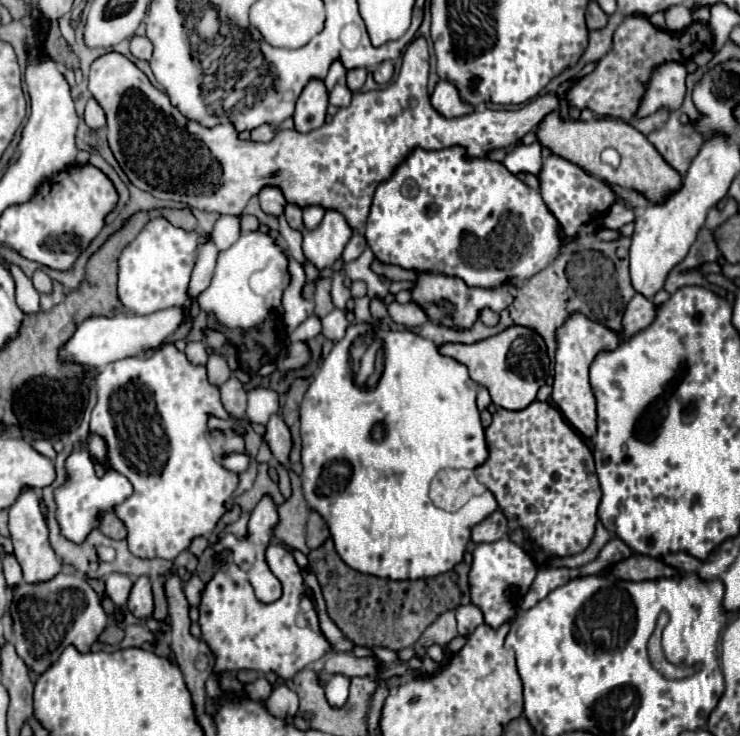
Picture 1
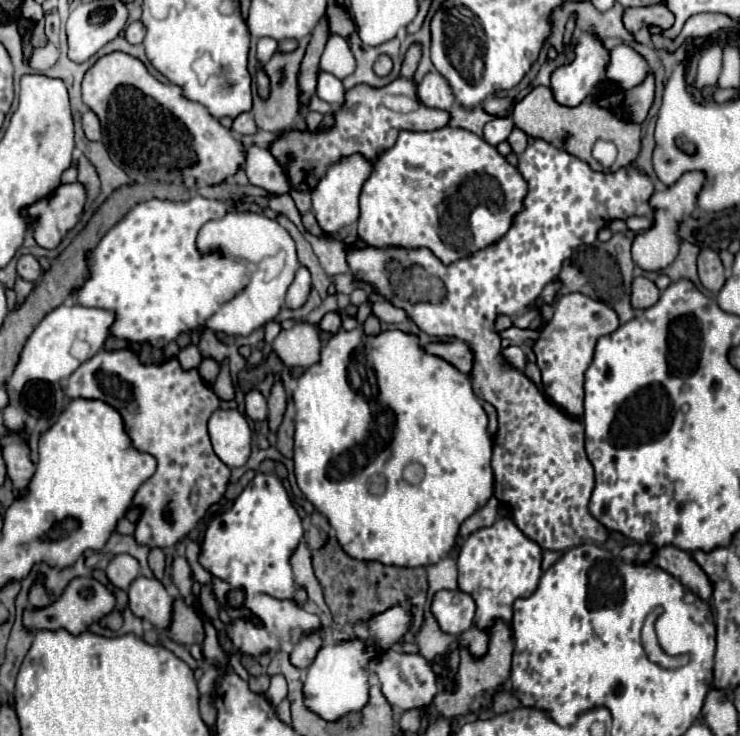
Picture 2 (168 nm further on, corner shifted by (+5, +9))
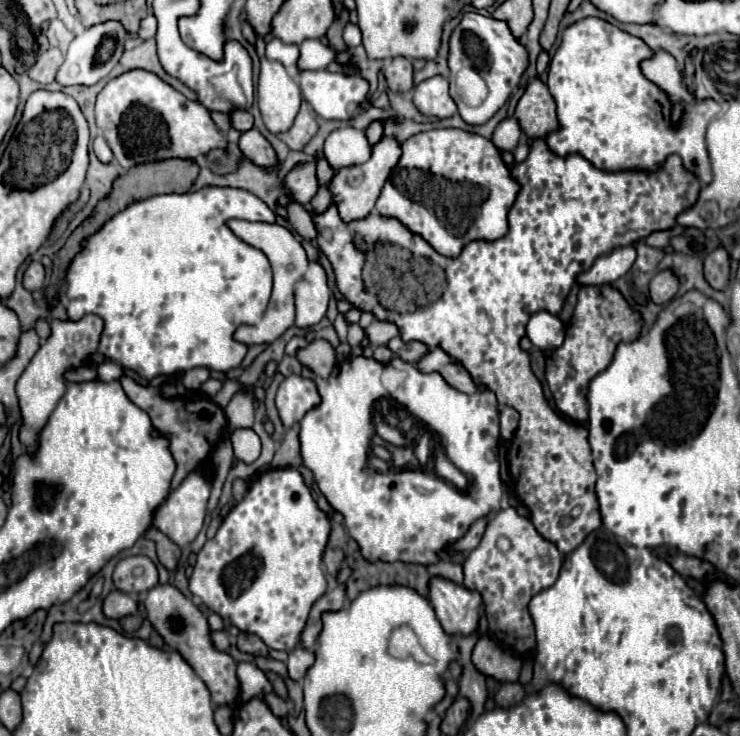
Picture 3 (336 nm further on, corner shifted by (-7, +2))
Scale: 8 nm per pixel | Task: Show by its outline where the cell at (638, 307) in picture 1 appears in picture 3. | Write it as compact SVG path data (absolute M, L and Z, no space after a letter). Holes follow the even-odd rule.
M660 271L652 277L650 281L650 299L656 305L668 303L678 291L678 279L674 277L672 271Z

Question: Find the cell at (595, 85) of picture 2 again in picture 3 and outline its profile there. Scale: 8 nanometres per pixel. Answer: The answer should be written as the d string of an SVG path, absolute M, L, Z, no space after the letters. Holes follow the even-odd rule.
M596 17L582 19L564 29L562 43L552 57L548 71L548 89L558 105L560 129L550 133L546 137L546 143L556 155L580 153L584 159L592 161L592 165L606 171L620 171L620 169L654 171L668 155L676 153L680 155L684 167L692 171L700 179L700 183L710 183L712 173L710 173L710 157L704 131L710 119L714 119L720 113L720 103L700 101L694 105L686 105L684 125L682 129L674 129L670 119L672 103L668 95L660 91L654 83L650 83L640 71L640 61L650 55L652 49L644 41Z

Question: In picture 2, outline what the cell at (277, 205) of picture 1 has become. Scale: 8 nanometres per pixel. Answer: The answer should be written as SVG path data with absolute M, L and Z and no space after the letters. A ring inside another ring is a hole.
M250 144L244 154L244 170L248 174L250 184L254 186L260 186L272 194L290 192L290 182L268 148Z

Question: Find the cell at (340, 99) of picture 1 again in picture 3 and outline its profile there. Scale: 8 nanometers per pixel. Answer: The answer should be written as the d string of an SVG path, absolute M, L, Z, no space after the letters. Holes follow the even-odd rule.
M326 69L322 71L302 71L298 73L298 83L304 93L304 99L312 105L318 117L322 119L336 119L336 121L348 121L360 111L360 103L366 99L368 93L368 81L360 75L346 75L346 73L330 73Z

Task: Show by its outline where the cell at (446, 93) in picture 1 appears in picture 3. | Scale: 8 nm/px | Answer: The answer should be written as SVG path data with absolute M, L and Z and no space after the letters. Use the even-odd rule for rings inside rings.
M440 75L426 79L414 87L414 103L420 113L434 115L438 119L452 117L458 111L454 99L448 93L448 79Z

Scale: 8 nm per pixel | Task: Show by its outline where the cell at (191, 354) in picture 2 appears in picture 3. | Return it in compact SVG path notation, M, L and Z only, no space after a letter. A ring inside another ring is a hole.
M190 369L190 371L184 371L182 373L182 385L188 389L188 391L198 391L200 385L210 377L210 369Z

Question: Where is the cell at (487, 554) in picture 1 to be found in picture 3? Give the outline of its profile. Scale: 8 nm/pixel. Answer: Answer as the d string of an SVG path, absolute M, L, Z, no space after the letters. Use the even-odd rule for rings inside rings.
M512 507L496 513L496 517L490 519L480 545L466 557L464 587L482 595L488 627L508 651L524 655L534 649L534 625L528 613L528 601L556 581L560 567L562 557L556 545L546 541L534 529L532 521L520 517ZM500 535L506 535L512 541L512 549L508 553L502 553L496 547L496 539Z

